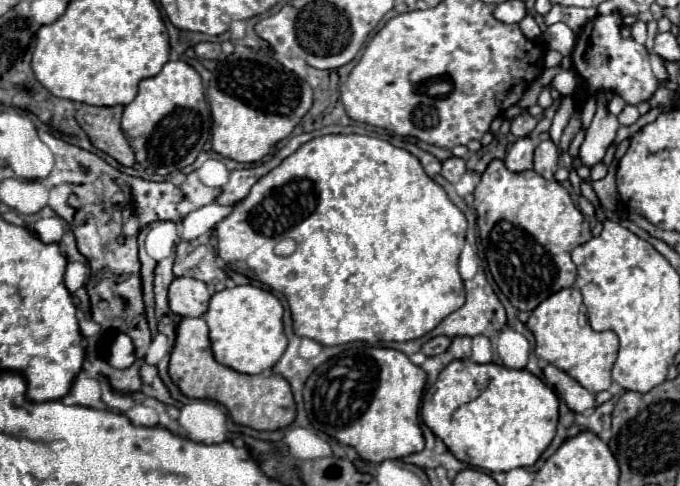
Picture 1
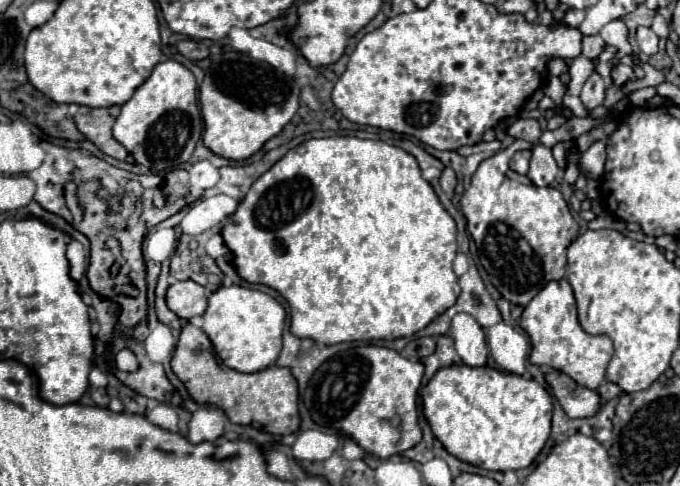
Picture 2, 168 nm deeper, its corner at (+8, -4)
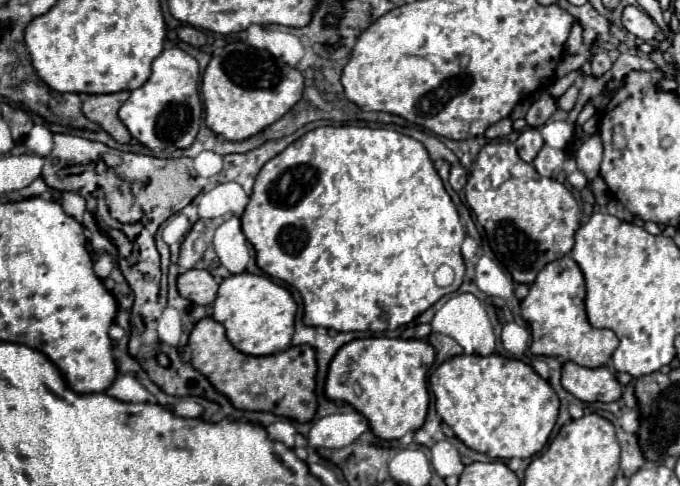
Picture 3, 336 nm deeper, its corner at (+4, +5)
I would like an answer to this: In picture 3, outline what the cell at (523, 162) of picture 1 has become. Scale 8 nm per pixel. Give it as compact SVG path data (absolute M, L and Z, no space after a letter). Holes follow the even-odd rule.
M526 128L516 140L518 154L520 154L520 158L524 162L532 162L542 146L544 146L544 140L542 140L542 136L540 136L540 132L536 128Z

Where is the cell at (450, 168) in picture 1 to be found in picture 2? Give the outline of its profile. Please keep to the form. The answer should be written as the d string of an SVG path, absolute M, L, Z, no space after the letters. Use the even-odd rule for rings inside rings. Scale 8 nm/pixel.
M446 167L446 169L442 171L442 175L440 175L440 187L442 187L442 191L444 191L446 195L452 195L452 193L454 193L454 187L456 187L456 181L458 181L458 177L456 177L454 169Z

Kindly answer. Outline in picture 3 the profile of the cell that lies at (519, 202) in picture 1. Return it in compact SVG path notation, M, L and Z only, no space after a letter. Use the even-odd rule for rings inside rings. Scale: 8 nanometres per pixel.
M510 142L482 146L464 194L486 232L494 256L520 284L534 282L544 264L558 260L574 246L574 234L582 218L578 202L564 184L542 178L532 164L518 156L516 146Z

